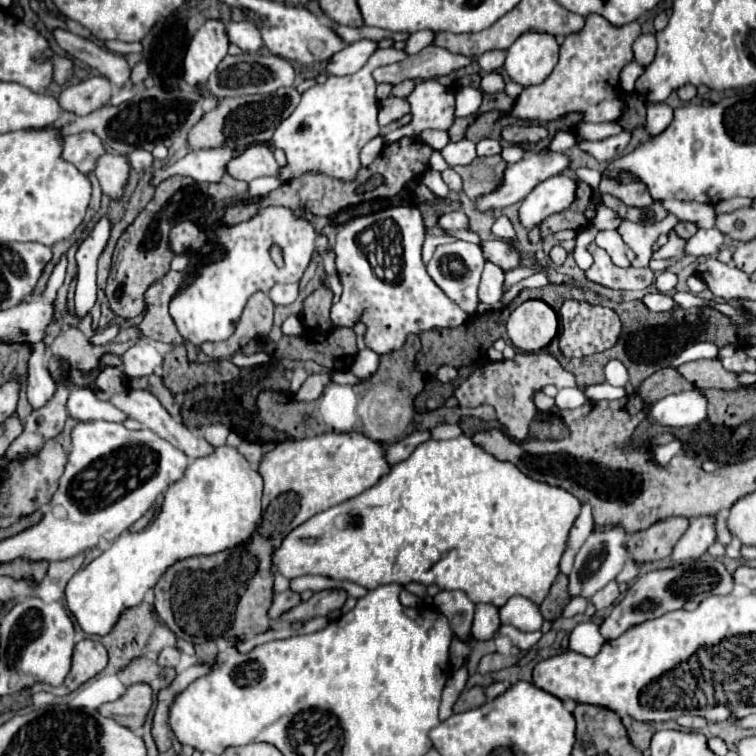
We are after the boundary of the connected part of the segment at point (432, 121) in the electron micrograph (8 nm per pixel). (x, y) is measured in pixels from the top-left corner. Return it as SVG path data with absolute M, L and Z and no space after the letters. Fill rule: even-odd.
M418 81L408 95L412 107L412 123L406 127L392 125L384 131L384 143L398 141L400 137L418 137L424 129L448 129L454 121L454 93L438 81Z

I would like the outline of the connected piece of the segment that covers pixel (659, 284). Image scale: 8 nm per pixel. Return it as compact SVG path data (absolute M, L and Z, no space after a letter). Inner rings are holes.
M664 271L662 275L658 275L658 279L654 283L660 293L670 293L676 287L676 275L672 271Z

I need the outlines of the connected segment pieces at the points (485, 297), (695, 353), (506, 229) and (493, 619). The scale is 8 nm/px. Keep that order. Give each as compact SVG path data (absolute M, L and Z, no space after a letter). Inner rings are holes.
M488 263L484 267L482 273L482 281L480 281L480 289L478 289L478 297L480 301L496 307L502 299L504 293L504 271L502 267L494 267L494 263Z
M696 343L684 349L676 359L674 359L674 369L678 369L682 363L688 361L698 361L698 359L714 359L718 357L718 347L714 343Z
M500 217L494 227L492 227L492 233L498 237L498 239L504 239L504 241L510 241L512 245L516 245L516 233L510 225L510 221L506 217Z
M478 603L470 635L474 641L490 641L500 627L500 615L494 605Z

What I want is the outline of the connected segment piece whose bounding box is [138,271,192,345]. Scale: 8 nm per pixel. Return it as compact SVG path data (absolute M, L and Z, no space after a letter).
M168 271L160 281L156 281L148 291L146 291L146 303L148 303L148 313L138 325L142 335L150 341L162 341L170 345L178 343L188 343L188 339L182 339L180 331L176 329L174 319L168 313L170 299L190 283L192 275L182 273L182 271Z

